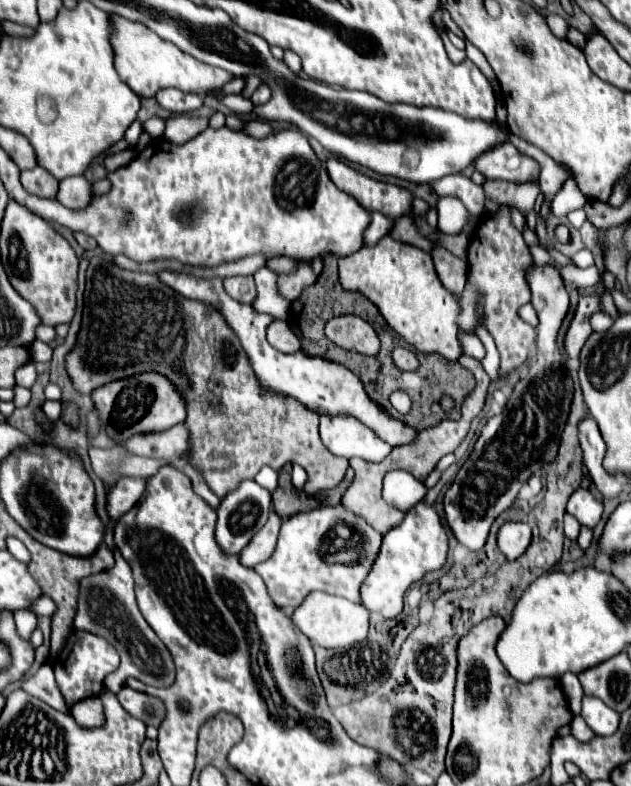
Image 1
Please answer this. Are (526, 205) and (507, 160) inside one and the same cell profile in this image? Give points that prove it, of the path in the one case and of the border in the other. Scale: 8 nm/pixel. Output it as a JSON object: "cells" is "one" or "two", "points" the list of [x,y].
{"cells":"two","points":[[486,179],[514,182],[515,184],[538,183]]}

